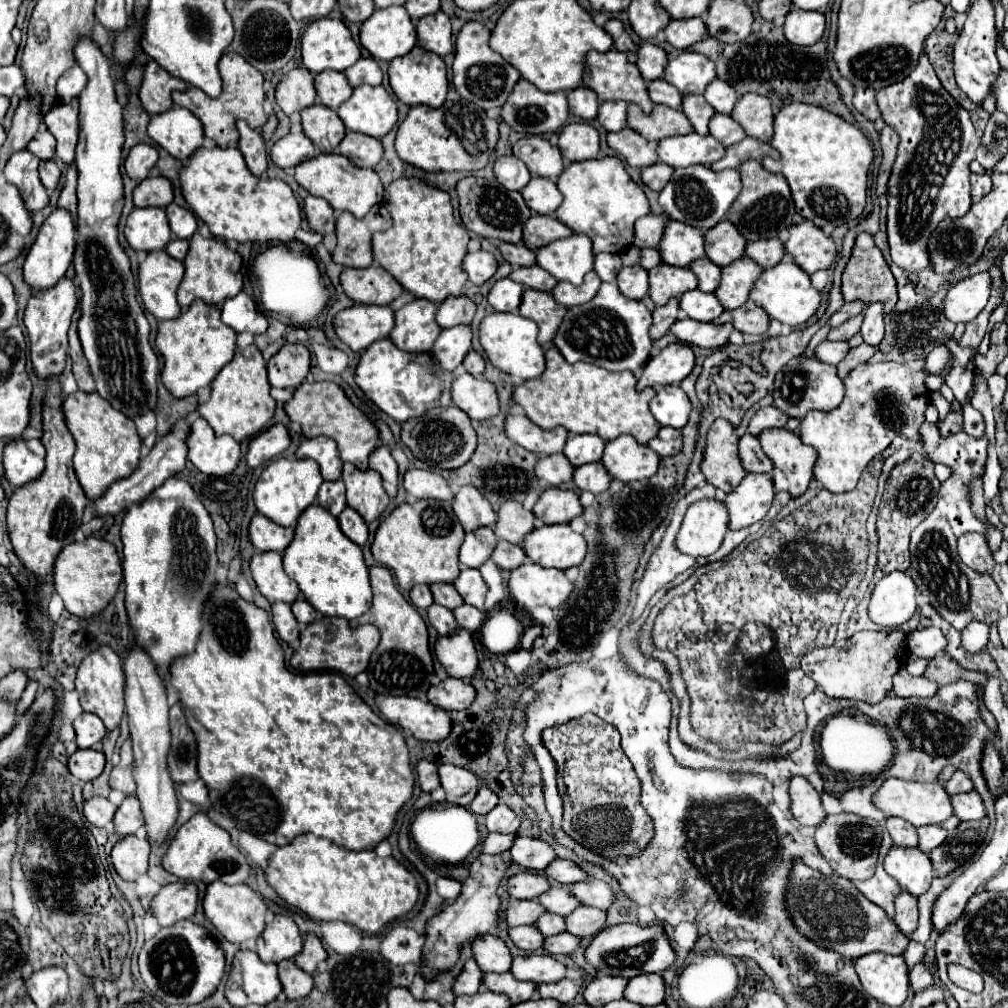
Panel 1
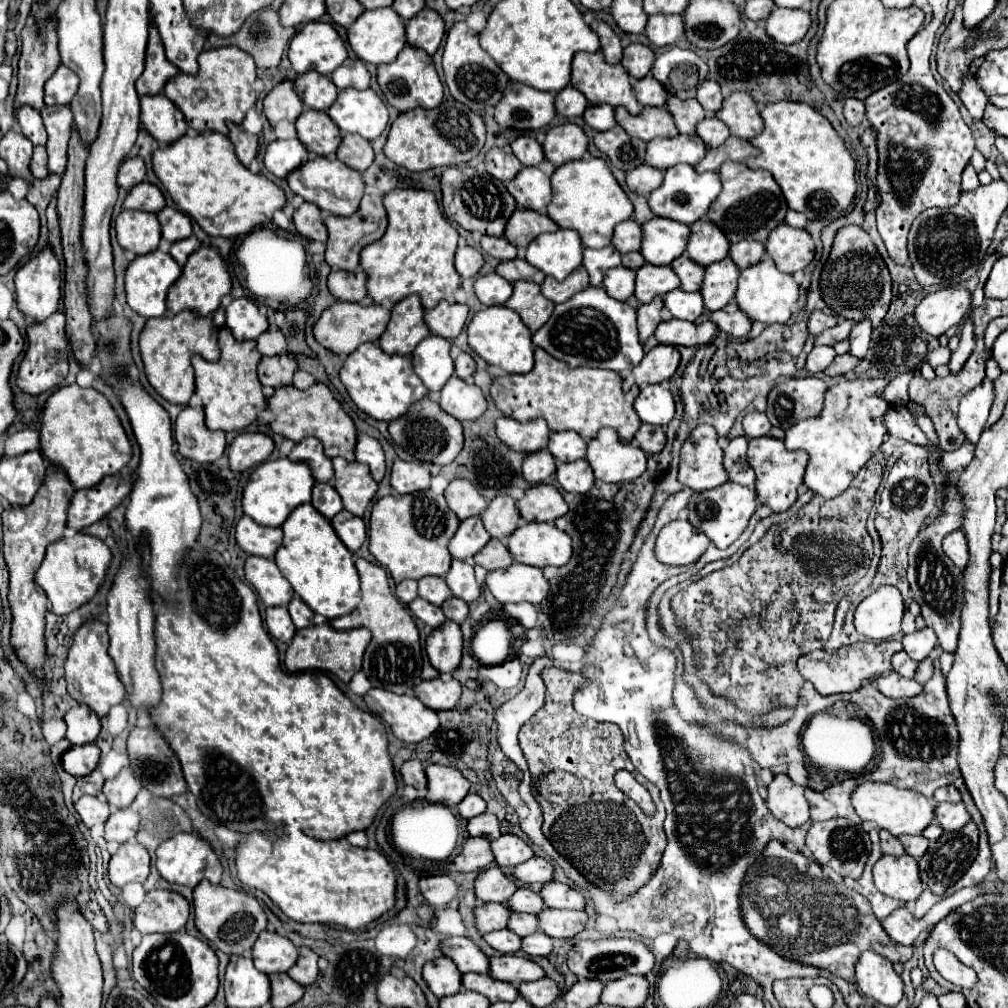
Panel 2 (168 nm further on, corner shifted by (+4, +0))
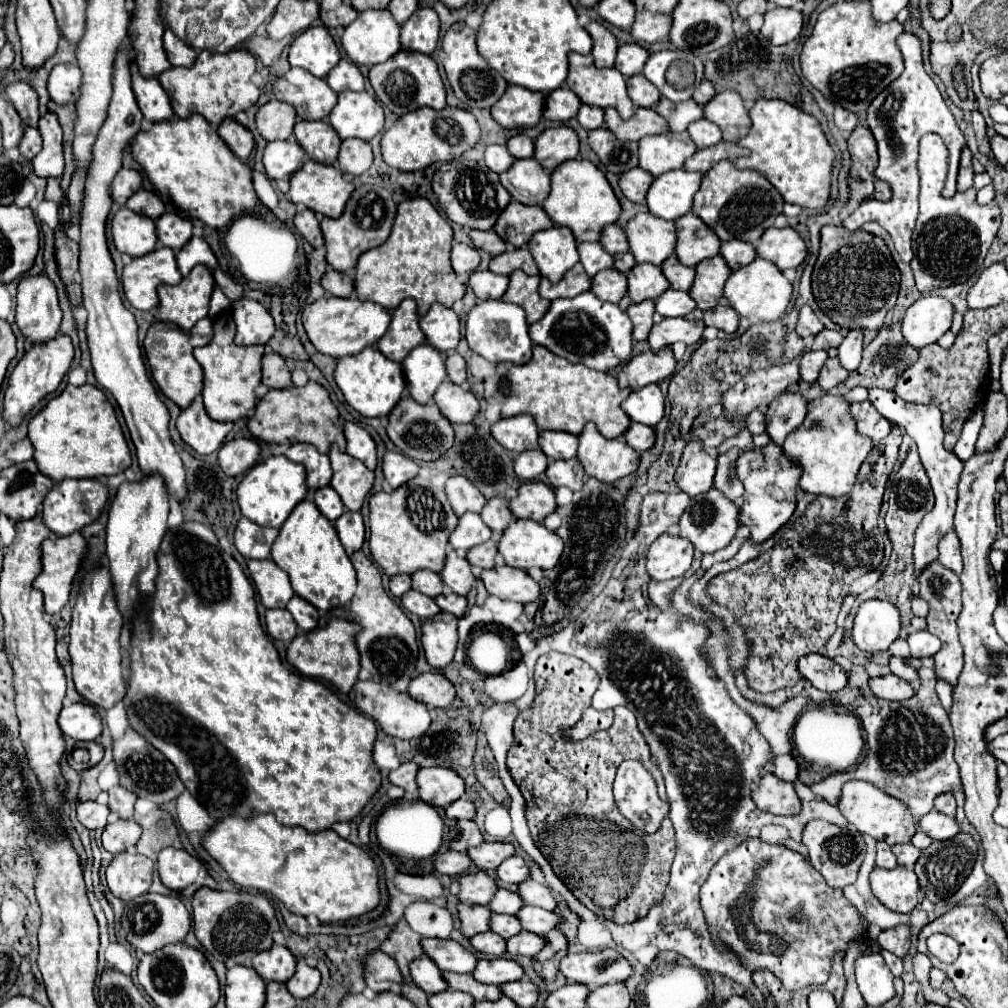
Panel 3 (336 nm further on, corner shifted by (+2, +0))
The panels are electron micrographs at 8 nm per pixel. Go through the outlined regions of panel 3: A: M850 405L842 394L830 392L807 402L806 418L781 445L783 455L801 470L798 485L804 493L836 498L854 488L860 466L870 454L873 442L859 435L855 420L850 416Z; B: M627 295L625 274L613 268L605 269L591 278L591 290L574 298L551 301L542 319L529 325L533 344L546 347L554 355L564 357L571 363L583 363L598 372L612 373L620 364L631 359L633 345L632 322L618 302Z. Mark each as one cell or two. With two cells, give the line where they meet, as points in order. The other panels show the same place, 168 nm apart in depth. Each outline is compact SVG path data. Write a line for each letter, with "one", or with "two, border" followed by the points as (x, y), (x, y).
A: one
B: two, border (590, 290), (602, 300), (617, 304)

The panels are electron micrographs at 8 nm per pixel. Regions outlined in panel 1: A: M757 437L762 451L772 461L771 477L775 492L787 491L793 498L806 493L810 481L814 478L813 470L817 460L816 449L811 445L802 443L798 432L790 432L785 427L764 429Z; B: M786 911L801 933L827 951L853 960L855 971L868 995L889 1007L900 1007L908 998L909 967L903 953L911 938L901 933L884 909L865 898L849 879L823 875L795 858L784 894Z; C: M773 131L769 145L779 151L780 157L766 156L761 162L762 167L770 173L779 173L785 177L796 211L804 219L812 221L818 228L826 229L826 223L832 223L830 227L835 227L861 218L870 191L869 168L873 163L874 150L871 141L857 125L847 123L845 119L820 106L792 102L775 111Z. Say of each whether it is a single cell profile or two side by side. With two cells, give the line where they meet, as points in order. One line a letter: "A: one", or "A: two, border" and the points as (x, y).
A: one
B: two, border (901, 956), (888, 952), (873, 951), (853, 960)
C: one

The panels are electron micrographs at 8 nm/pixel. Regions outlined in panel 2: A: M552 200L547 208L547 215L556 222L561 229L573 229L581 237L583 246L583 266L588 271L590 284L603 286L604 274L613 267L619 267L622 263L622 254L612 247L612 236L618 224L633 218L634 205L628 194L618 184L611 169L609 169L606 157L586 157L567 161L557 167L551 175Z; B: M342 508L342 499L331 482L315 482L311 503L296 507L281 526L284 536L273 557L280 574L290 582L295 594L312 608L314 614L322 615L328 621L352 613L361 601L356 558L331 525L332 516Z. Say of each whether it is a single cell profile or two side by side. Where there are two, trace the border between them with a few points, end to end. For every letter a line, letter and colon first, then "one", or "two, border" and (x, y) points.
A: two, border (610, 246), (596, 248), (583, 248)
B: two, border (311, 503), (321, 514), (330, 520)

